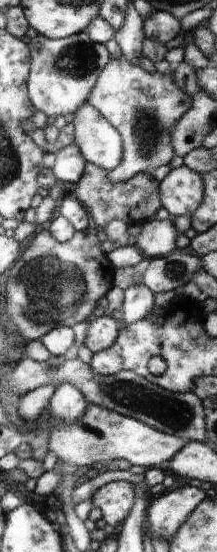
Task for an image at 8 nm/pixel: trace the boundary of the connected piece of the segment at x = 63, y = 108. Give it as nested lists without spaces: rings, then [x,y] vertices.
[[[85,30],[62,39],[38,33],[29,44],[33,59],[29,77],[31,98],[38,111],[44,111],[54,119],[75,113],[87,101],[99,75],[111,61],[106,45],[93,41]]]

